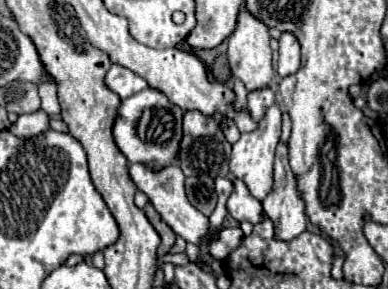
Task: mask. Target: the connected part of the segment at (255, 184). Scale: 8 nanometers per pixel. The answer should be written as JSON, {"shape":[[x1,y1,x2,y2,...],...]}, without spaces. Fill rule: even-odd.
{"shape":[[272,105,264,119,260,121,258,129,252,133,242,133,240,141,232,145,232,157,230,157,230,173,238,179,242,179,250,191,252,197,258,201,264,201,264,195,272,191,272,165,274,165,274,149,280,139,280,107]]}

